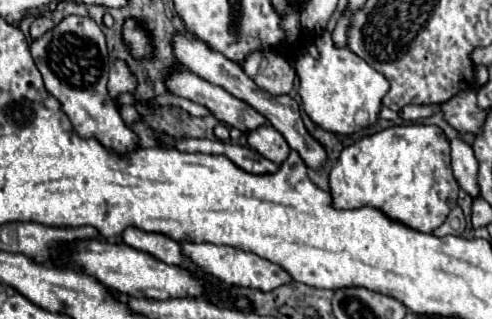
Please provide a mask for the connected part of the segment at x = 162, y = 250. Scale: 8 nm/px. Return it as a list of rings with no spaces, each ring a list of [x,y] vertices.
[[[129,226],[129,228],[125,228],[121,238],[125,244],[129,244],[137,250],[143,250],[167,264],[181,264],[179,244],[165,234],[151,234],[151,232],[143,232],[139,228]]]

